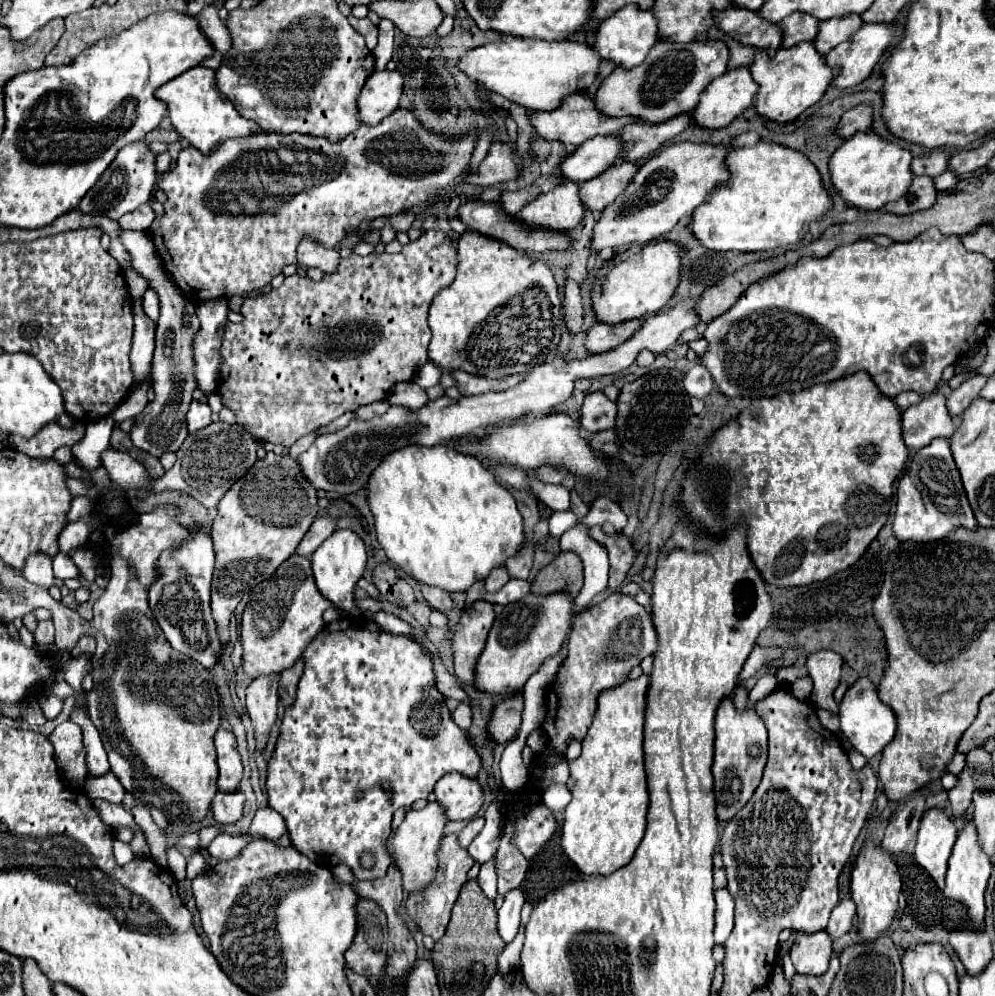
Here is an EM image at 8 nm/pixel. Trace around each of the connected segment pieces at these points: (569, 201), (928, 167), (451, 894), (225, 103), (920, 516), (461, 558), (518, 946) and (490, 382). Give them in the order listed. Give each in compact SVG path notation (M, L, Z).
M577 183L555 185L549 193L543 193L529 201L515 219L523 227L545 227L549 231L567 231L575 227L587 209L579 199Z
M939 151L921 155L921 157L913 157L913 161L911 161L911 173L913 175L935 177L935 175L947 171L947 159L949 157L945 153L939 153Z
M447 835L441 839L439 851L437 851L437 873L433 877L433 881L423 889L417 891L413 897L407 899L407 915L417 923L417 927L423 931L423 935L431 935L435 941L443 937L445 927L449 923L449 915L453 909L453 903L463 887L463 883L467 881L467 871L473 867L473 857L459 847L457 843L457 835Z
M197 65L183 75L167 81L155 91L155 97L167 103L169 119L175 131L203 153L211 153L219 143L229 137L247 137L257 131L257 123L243 119L233 103L223 93L219 93L215 85L215 71L203 65Z
M935 439L931 445L915 453L907 473L897 483L897 511L893 519L893 531L899 541L911 539L925 543L931 539L943 539L943 535L949 535L959 527L975 529L977 523L967 503L959 471L953 463L949 441Z
M407 445L391 451L371 473L367 501L375 517L377 539L389 561L415 581L445 589L447 593L469 591L469 587L485 579L491 569L503 567L505 559L513 557L525 541L523 521L509 489L503 487L479 459L459 453L453 445Z
M521 927L517 939L513 939L511 945L507 945L501 951L501 955L497 957L497 971L511 973L519 965L519 955L521 955L521 949L523 949L523 939L525 939L525 929Z
M455 373L453 377L457 379L457 387L459 387L461 395L505 391L507 387L513 387L515 383L519 383L519 379L523 379L523 375L511 375L507 379L485 379L485 377L477 377L477 375L473 377L473 375L463 375L463 373Z

